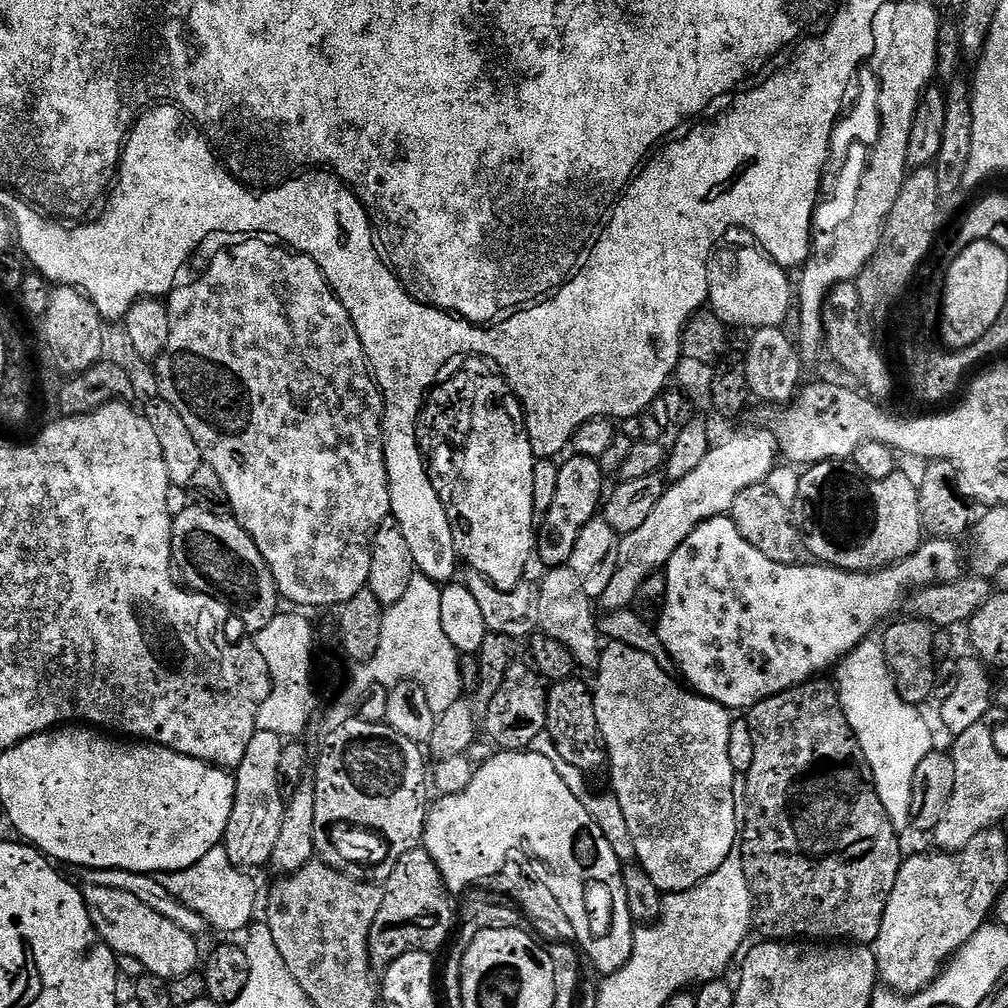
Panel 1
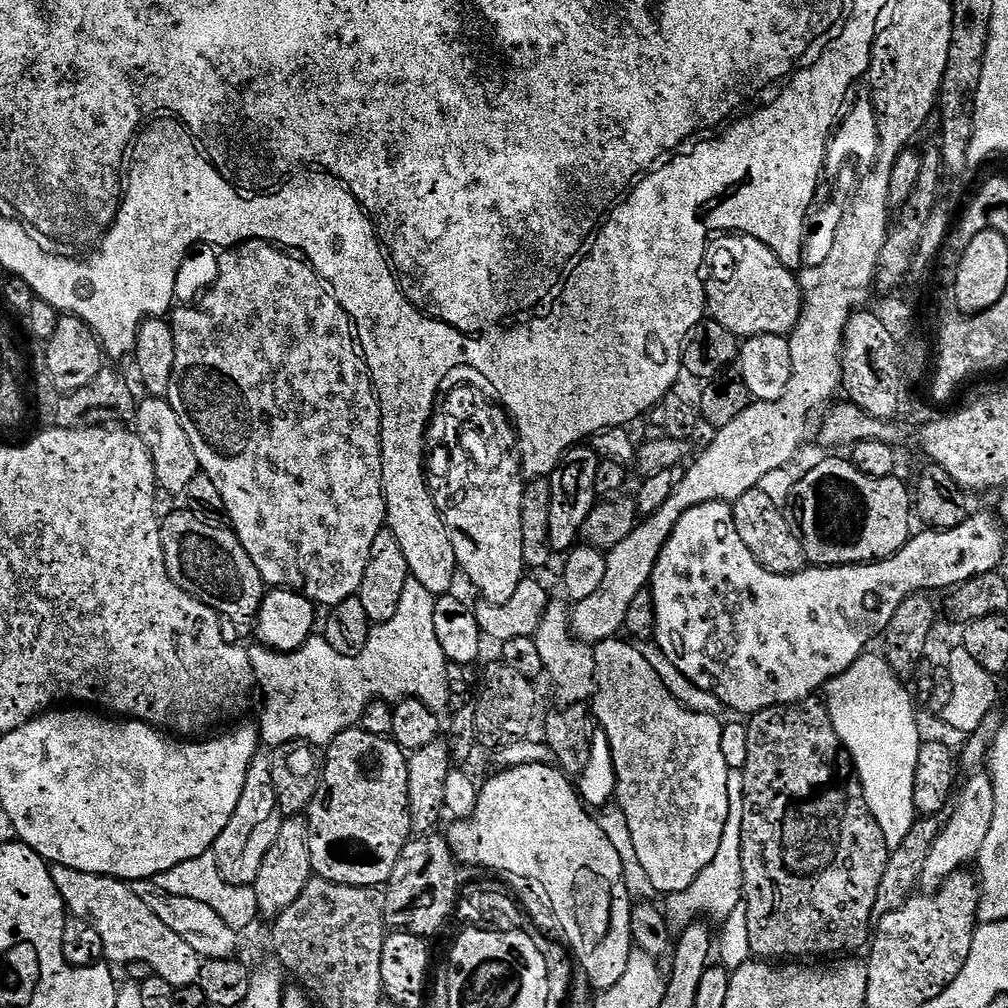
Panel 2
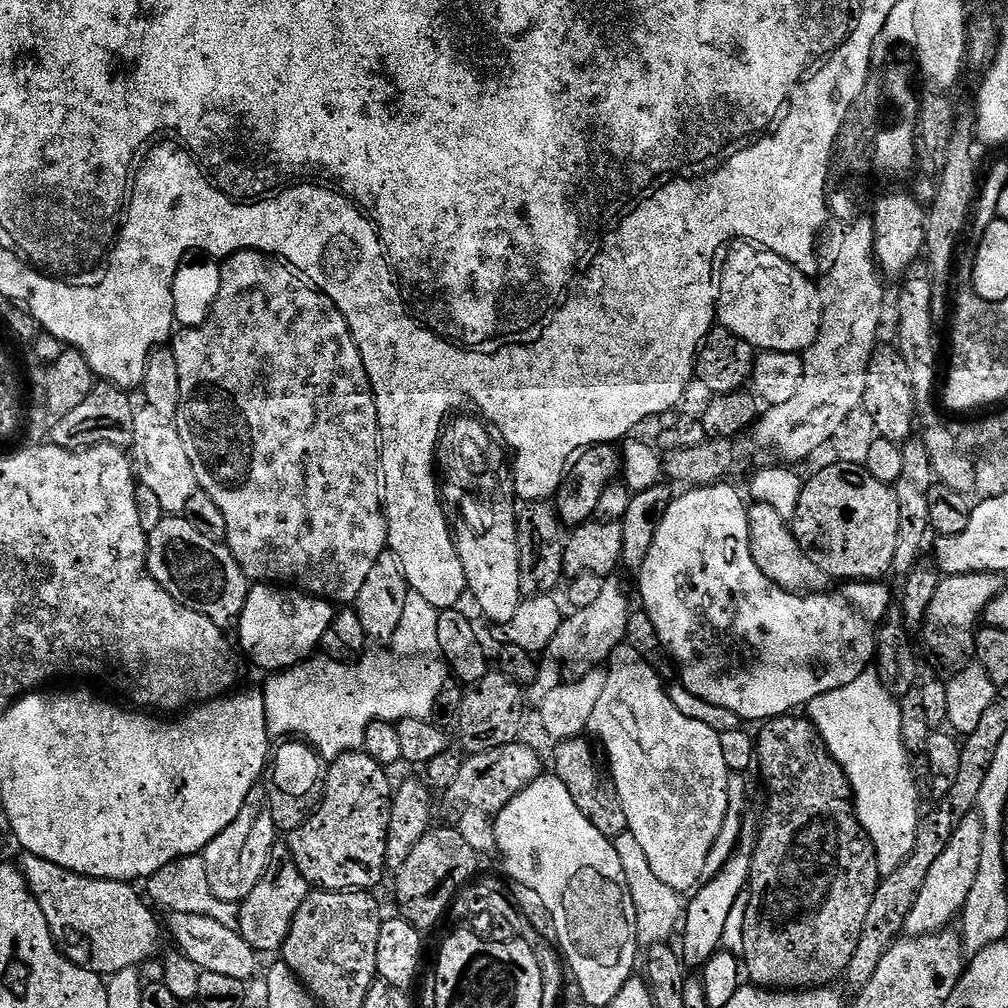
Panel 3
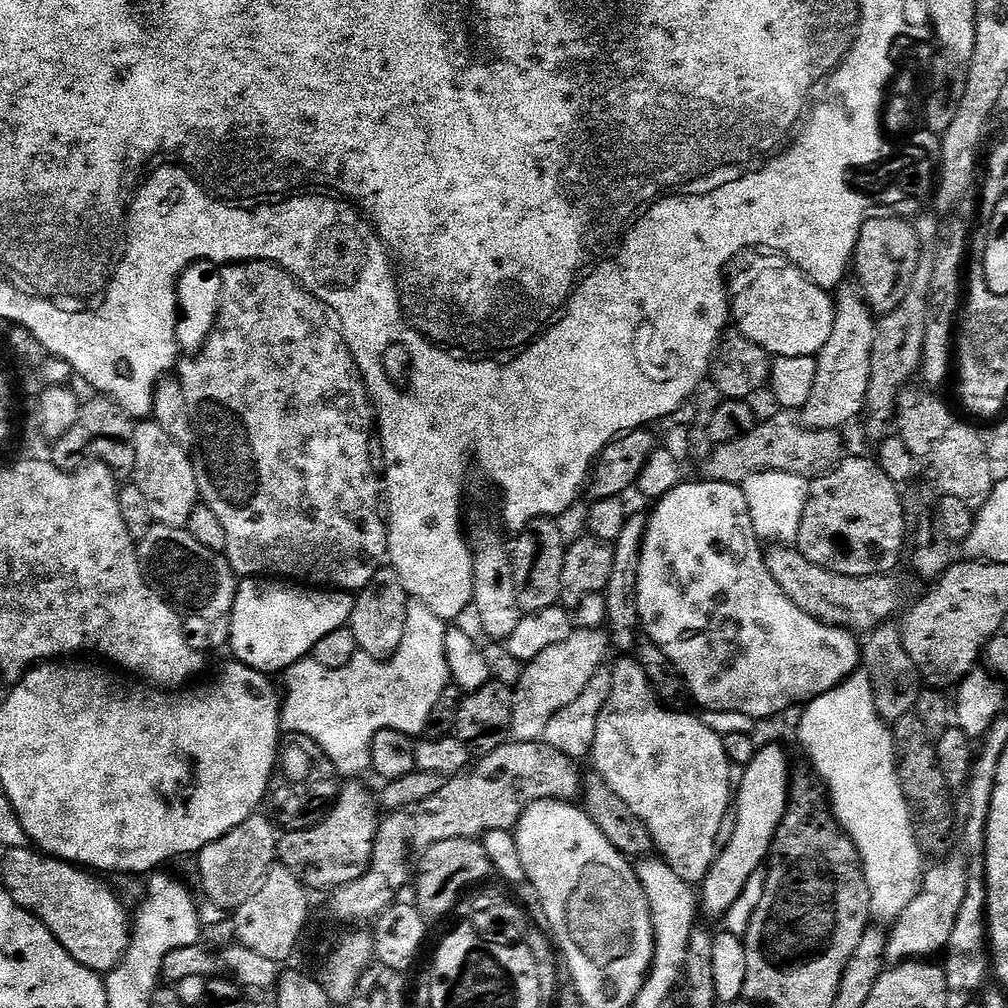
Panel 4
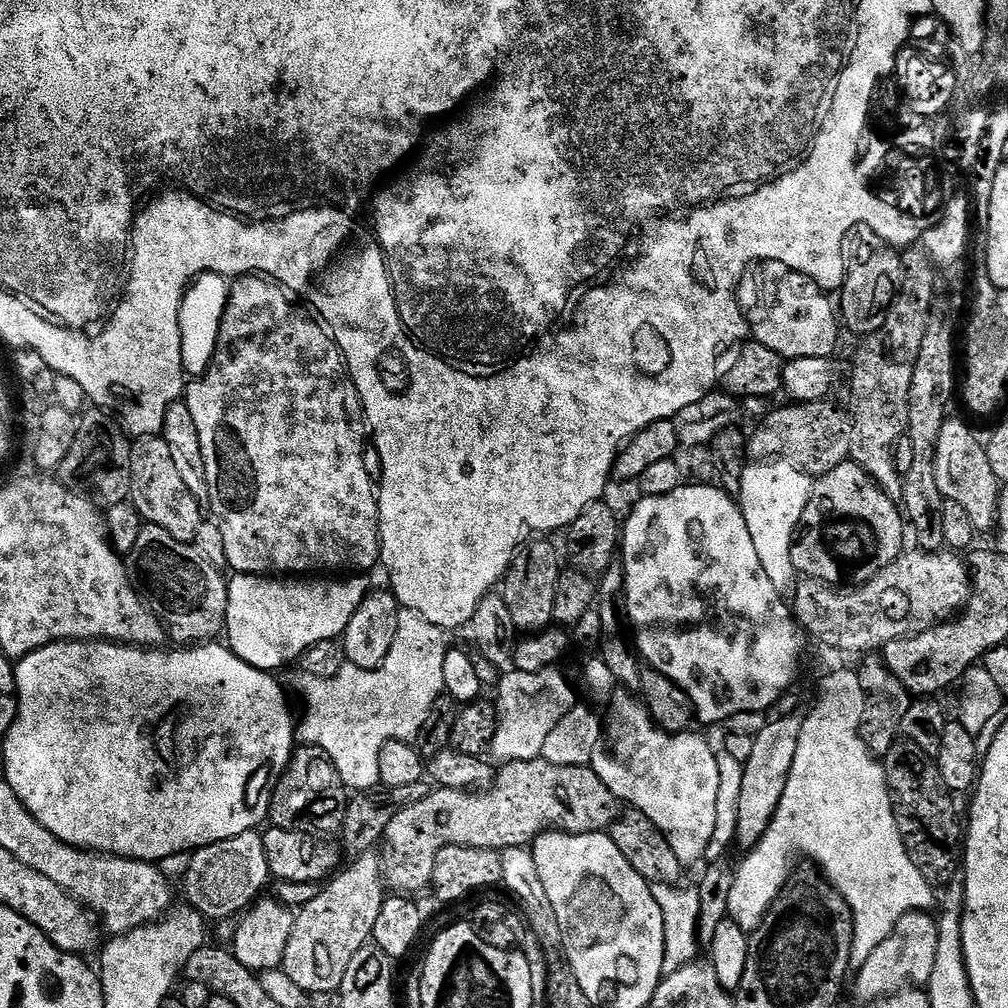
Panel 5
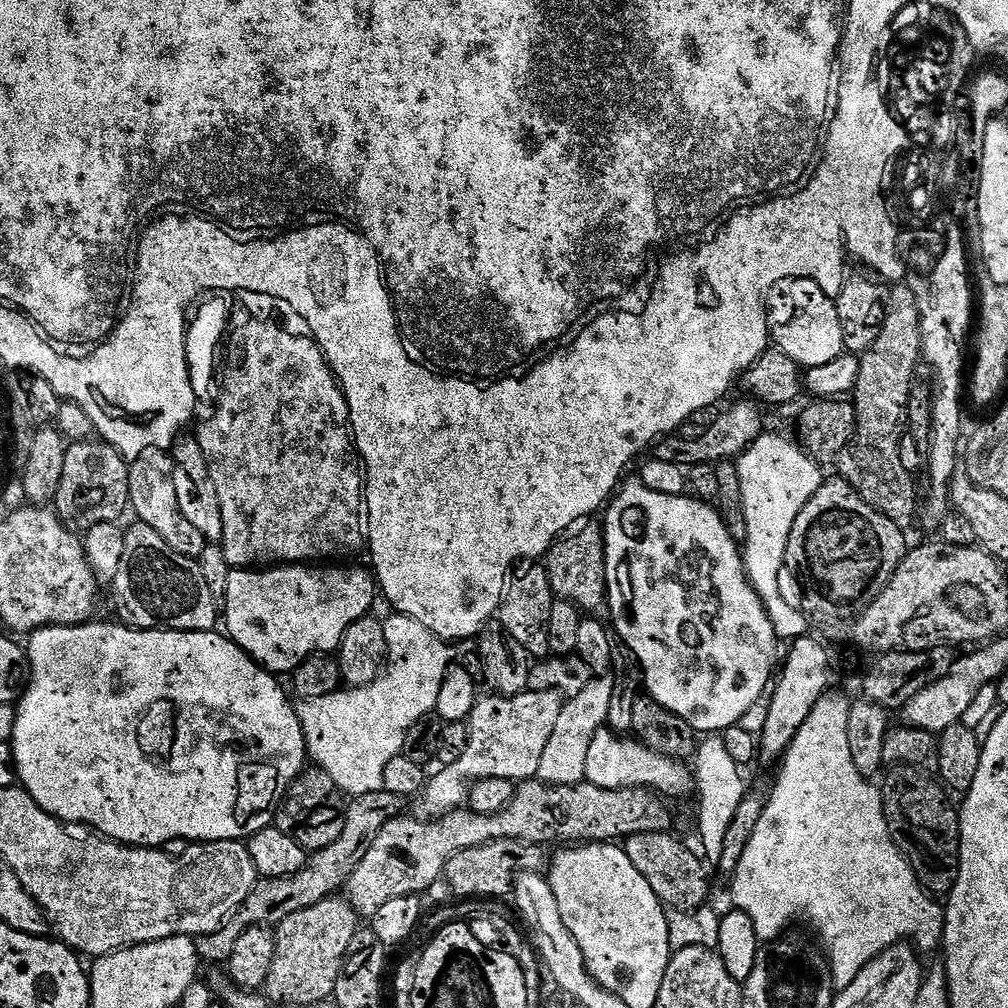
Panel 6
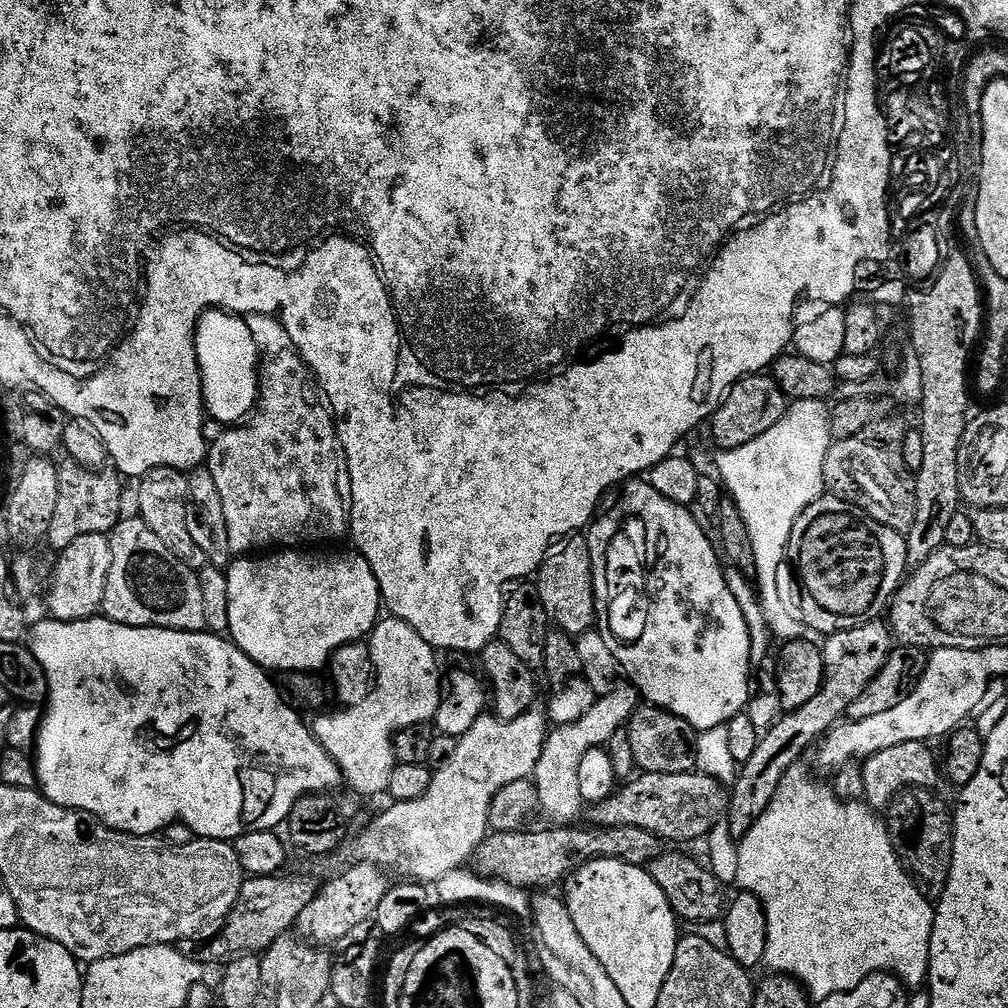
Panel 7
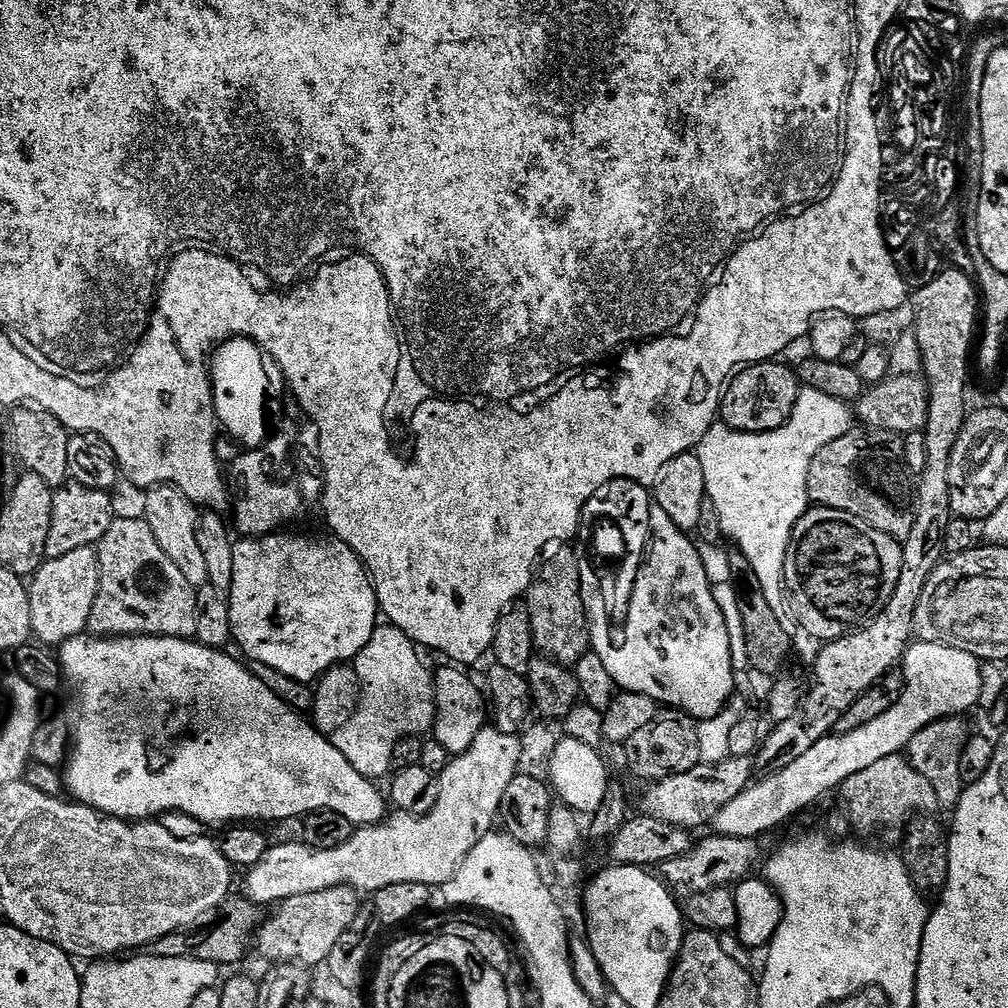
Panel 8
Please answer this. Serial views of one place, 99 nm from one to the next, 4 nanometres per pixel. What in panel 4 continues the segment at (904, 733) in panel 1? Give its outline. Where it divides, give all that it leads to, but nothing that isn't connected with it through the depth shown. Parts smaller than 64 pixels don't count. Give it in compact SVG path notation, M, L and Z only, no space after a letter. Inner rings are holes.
M858 670L834 686L834 690L808 701L801 712L804 713L800 716L800 744L804 747L809 762L816 767L815 775L826 789L832 815L858 850L864 881L868 887L871 915L875 919L877 916L880 920L895 922L902 910L906 910L906 906L910 906L910 902L914 902L920 893L926 863L924 864L924 856L920 853L921 841L914 827L912 813L908 811L900 776L896 773L894 732L875 708L875 690L872 689L871 678L866 671Z

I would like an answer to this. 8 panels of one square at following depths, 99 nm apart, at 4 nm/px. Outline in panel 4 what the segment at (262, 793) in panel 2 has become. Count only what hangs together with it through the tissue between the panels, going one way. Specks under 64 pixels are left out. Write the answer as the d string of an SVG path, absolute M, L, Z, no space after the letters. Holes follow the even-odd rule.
M257 814L230 830L221 840L210 842L198 854L200 884L204 887L207 903L225 910L235 910L260 889L268 871L278 860L278 828L267 815Z

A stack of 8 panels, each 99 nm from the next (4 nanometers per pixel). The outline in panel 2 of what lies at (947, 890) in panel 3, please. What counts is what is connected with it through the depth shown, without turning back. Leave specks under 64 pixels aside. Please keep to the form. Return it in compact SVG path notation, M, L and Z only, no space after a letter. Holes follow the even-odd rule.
M976 774L959 793L955 801L956 813L941 827L940 836L930 850L930 858L926 858L926 870L922 880L926 885L939 886L948 883L958 872L965 871L968 863L979 861L982 842L986 842L986 834L990 834L991 823L994 822L996 802L991 779L984 774Z

